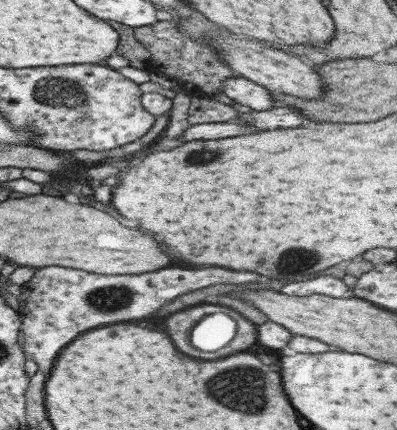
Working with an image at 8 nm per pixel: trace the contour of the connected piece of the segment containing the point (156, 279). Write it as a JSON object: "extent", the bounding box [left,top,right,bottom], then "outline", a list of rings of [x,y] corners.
{"extent":[17,266,261,373],"outline":[[[47,266],[35,268],[29,281],[20,285],[17,311],[22,316],[22,345],[25,357],[33,359],[41,373],[47,373],[57,353],[79,333],[97,325],[143,319],[155,313],[173,297],[203,289],[215,283],[253,283],[261,277],[249,271],[227,271],[219,267],[179,269],[165,267],[141,275],[101,275],[77,268]]]}

